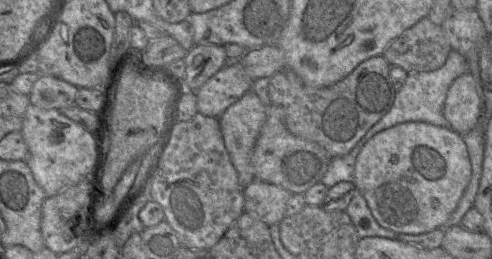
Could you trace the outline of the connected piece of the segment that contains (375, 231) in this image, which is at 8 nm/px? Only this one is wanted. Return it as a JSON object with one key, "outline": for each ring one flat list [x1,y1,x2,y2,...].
{"outline":[[356,189,354,196,345,209,345,212,353,222,360,238,383,237,388,239,398,239,398,234,383,228,373,217,366,200,360,191]]}

